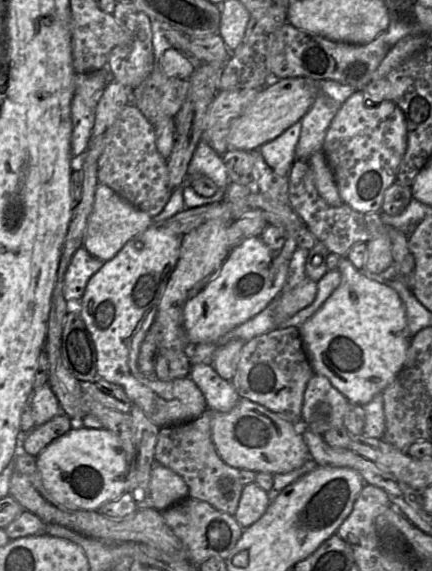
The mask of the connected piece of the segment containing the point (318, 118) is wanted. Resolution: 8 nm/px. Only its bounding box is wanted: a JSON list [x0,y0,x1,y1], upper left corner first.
[295,81,355,160]

